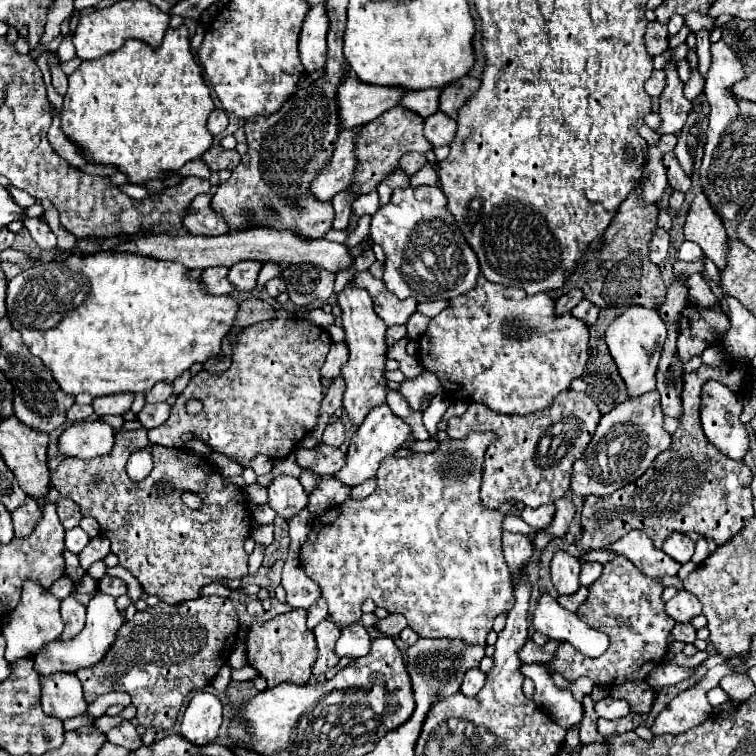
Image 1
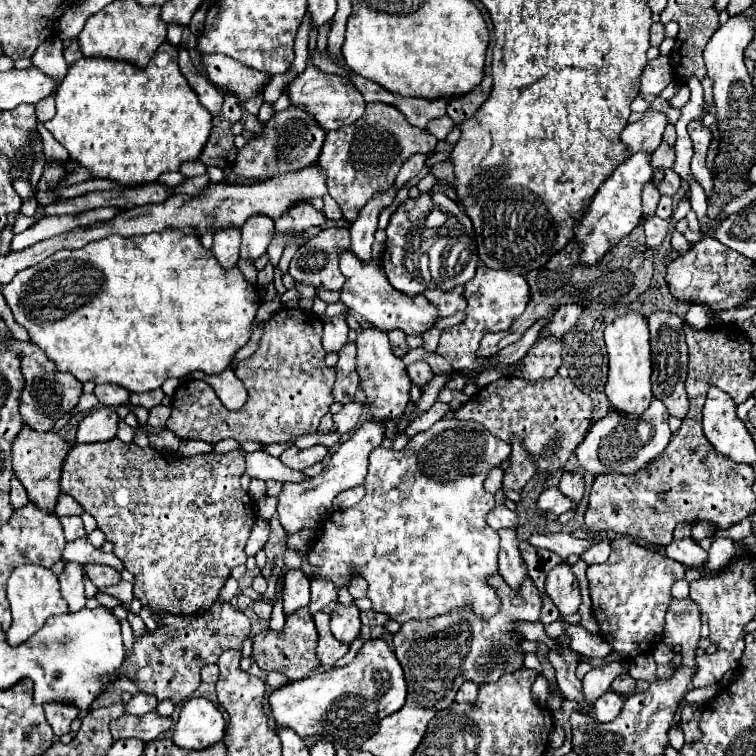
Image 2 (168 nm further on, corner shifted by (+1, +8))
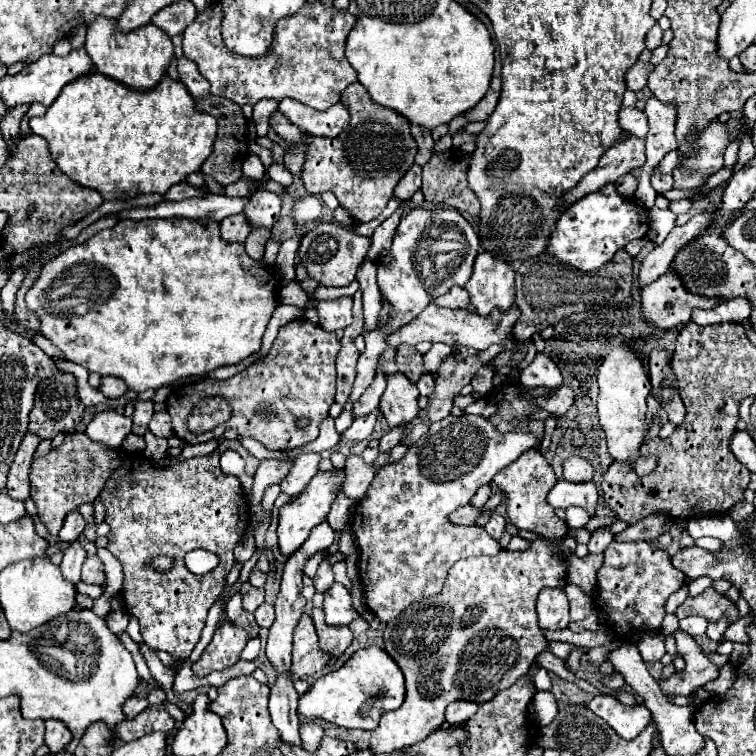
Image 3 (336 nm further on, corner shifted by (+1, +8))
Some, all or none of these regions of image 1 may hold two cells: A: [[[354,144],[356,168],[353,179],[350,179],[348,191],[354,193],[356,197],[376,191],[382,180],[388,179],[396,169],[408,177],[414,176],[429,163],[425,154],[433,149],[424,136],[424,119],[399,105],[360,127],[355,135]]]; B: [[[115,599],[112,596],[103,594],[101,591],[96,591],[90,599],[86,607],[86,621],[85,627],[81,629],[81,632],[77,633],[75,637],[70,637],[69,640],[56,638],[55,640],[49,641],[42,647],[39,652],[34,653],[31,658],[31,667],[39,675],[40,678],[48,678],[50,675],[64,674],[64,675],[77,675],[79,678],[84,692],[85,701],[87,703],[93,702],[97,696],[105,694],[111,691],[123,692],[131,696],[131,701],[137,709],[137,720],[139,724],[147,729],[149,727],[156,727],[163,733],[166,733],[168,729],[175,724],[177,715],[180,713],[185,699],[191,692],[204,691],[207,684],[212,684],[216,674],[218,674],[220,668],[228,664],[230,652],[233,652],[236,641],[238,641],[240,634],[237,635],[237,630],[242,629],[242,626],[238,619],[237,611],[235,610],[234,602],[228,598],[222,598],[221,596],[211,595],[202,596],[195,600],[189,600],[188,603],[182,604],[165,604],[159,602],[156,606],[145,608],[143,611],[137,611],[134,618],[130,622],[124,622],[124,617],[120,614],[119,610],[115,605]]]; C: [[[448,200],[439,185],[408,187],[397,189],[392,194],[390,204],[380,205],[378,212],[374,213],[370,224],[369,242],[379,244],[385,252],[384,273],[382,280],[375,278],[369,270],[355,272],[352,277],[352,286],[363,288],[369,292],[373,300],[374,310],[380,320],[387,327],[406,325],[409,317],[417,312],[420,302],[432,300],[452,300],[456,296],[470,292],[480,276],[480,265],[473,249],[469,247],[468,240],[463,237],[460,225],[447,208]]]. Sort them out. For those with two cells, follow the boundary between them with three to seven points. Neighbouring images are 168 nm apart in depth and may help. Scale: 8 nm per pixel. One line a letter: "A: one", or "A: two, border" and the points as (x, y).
A: two, border (424, 154), (408, 151), (399, 160), (398, 168)
B: two, border (124, 622), (116, 632), (114, 642), (103, 658), (90, 667), (80, 668), (76, 674)
C: two, border (382, 279), (384, 285), (399, 298), (412, 296), (418, 302)

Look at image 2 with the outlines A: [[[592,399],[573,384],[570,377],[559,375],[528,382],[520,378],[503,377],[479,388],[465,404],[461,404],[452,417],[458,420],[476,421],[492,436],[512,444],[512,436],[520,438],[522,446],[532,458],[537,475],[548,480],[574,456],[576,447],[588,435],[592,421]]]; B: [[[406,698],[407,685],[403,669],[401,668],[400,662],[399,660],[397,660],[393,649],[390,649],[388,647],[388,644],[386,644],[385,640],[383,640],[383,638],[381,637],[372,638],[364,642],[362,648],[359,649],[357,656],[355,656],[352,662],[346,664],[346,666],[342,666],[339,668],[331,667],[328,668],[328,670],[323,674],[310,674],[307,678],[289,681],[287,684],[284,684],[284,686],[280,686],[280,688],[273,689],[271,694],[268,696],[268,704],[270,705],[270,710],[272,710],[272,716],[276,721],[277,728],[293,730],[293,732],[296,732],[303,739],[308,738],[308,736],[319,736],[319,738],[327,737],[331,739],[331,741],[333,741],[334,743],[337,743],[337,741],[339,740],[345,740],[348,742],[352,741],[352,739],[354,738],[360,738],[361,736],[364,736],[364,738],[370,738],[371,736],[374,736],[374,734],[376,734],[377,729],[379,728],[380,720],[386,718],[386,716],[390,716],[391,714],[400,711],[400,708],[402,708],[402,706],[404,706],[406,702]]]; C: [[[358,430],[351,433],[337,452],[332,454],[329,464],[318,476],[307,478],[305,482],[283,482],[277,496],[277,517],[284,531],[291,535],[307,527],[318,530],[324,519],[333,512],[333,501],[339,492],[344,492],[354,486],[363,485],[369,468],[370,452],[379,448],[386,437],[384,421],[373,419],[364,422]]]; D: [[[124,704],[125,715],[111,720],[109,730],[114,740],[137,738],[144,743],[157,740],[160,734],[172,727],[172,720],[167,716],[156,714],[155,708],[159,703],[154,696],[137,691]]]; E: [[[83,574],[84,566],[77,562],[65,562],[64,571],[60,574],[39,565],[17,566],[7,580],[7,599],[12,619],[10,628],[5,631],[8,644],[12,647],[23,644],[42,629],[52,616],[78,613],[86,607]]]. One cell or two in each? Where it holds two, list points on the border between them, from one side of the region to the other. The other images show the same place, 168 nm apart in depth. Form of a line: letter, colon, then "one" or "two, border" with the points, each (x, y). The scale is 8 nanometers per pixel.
A: one
B: one
C: one
D: two, border (154, 711), (148, 711), (141, 715), (125, 715)
E: two, border (58, 574), (56, 577), (58, 579), (60, 595), (66, 602), (69, 612)

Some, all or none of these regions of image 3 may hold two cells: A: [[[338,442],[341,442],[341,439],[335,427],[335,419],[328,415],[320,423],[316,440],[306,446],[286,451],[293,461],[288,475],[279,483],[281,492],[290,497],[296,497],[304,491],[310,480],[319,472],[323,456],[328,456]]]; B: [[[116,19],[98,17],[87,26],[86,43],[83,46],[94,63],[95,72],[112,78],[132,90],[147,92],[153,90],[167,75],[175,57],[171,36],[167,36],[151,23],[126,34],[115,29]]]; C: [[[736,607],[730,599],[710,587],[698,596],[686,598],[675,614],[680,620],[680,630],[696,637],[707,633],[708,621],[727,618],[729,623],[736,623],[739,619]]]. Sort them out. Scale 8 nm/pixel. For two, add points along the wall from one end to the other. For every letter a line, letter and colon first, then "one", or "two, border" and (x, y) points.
A: two, border (322, 456), (317, 452), (307, 451), (298, 454), (293, 459)
B: one
C: two, border (680, 620), (687, 616), (701, 615), (707, 621)

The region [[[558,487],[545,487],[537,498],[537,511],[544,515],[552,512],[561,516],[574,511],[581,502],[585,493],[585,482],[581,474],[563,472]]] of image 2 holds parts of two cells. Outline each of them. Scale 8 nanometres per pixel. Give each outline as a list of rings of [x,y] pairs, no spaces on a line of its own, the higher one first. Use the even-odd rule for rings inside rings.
[[[563,472],[560,483],[558,484],[559,492],[578,505],[585,493],[585,482],[581,474]]]
[[[545,487],[540,497],[537,498],[537,511],[544,515],[552,512],[556,516],[561,516],[569,511],[574,511],[577,508],[576,503],[559,492],[558,487]]]

